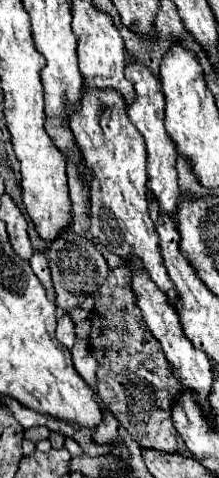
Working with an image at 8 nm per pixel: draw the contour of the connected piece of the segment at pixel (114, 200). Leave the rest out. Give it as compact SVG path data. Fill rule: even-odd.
M84 89L80 105L80 111L72 115L70 127L76 135L76 143L86 165L94 171L96 177L90 185L90 233L100 245L104 245L124 261L128 261L132 255L138 257L156 287L166 293L168 303L176 305L180 297L166 273L164 259L158 249L158 233L148 215L144 137L130 123L120 93L112 89Z

